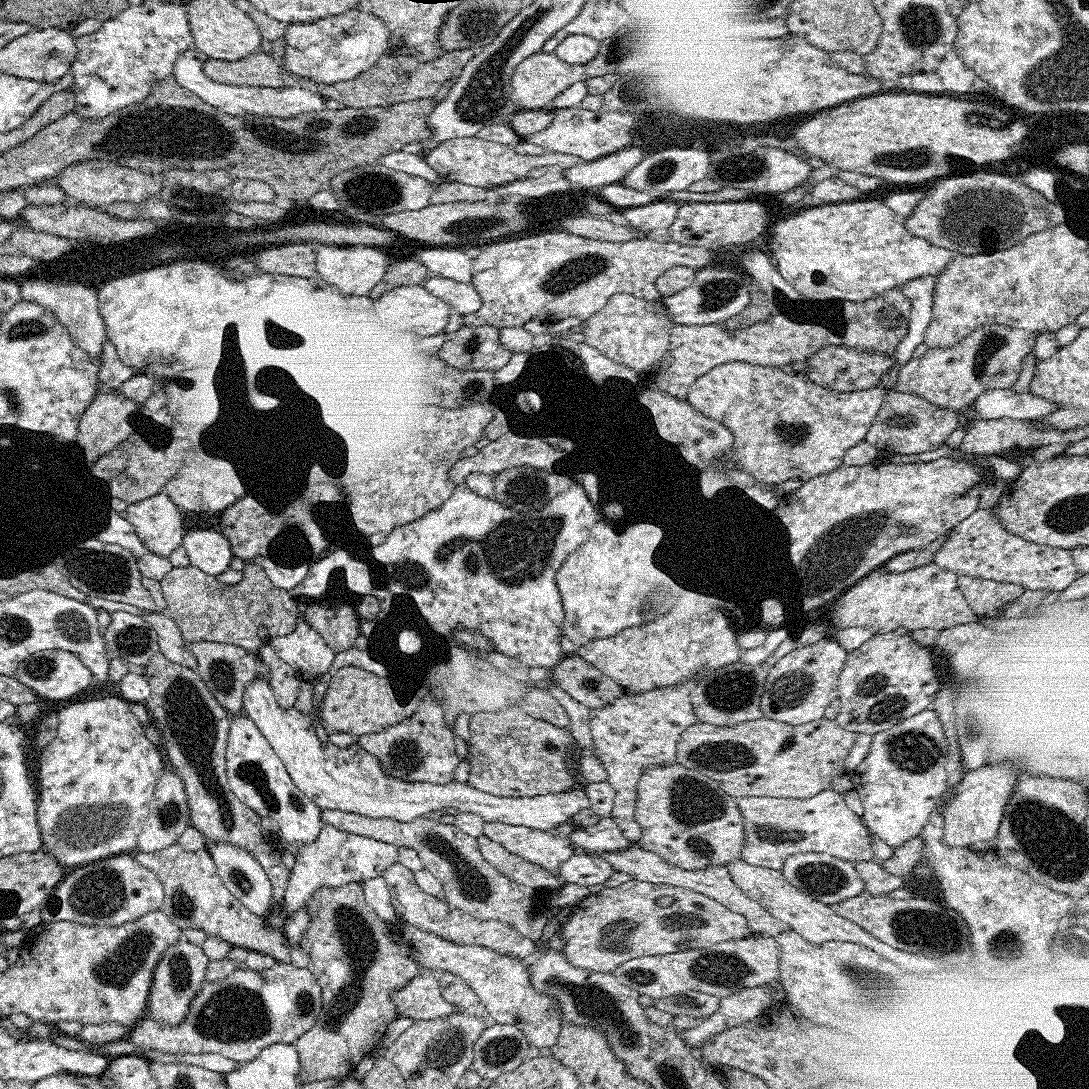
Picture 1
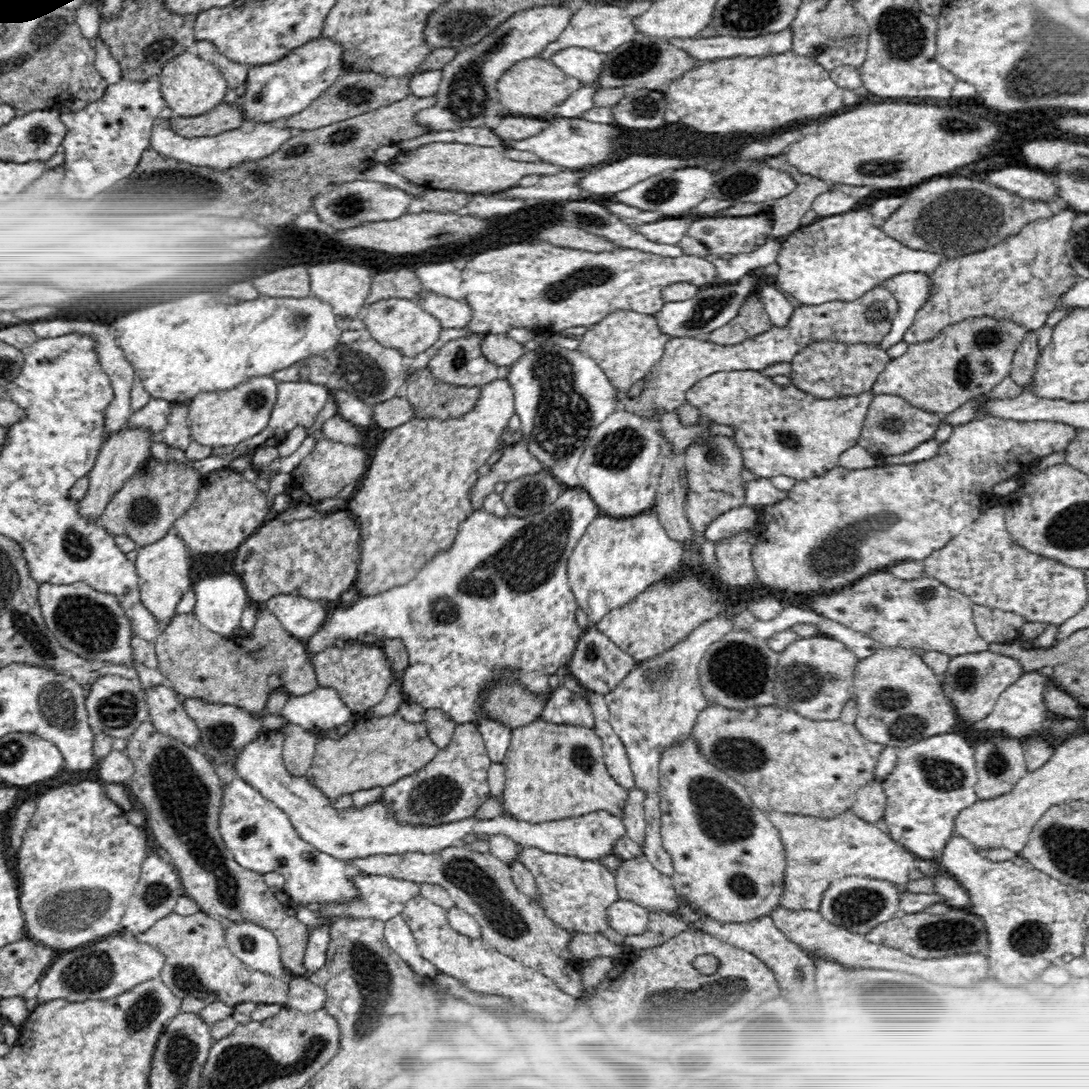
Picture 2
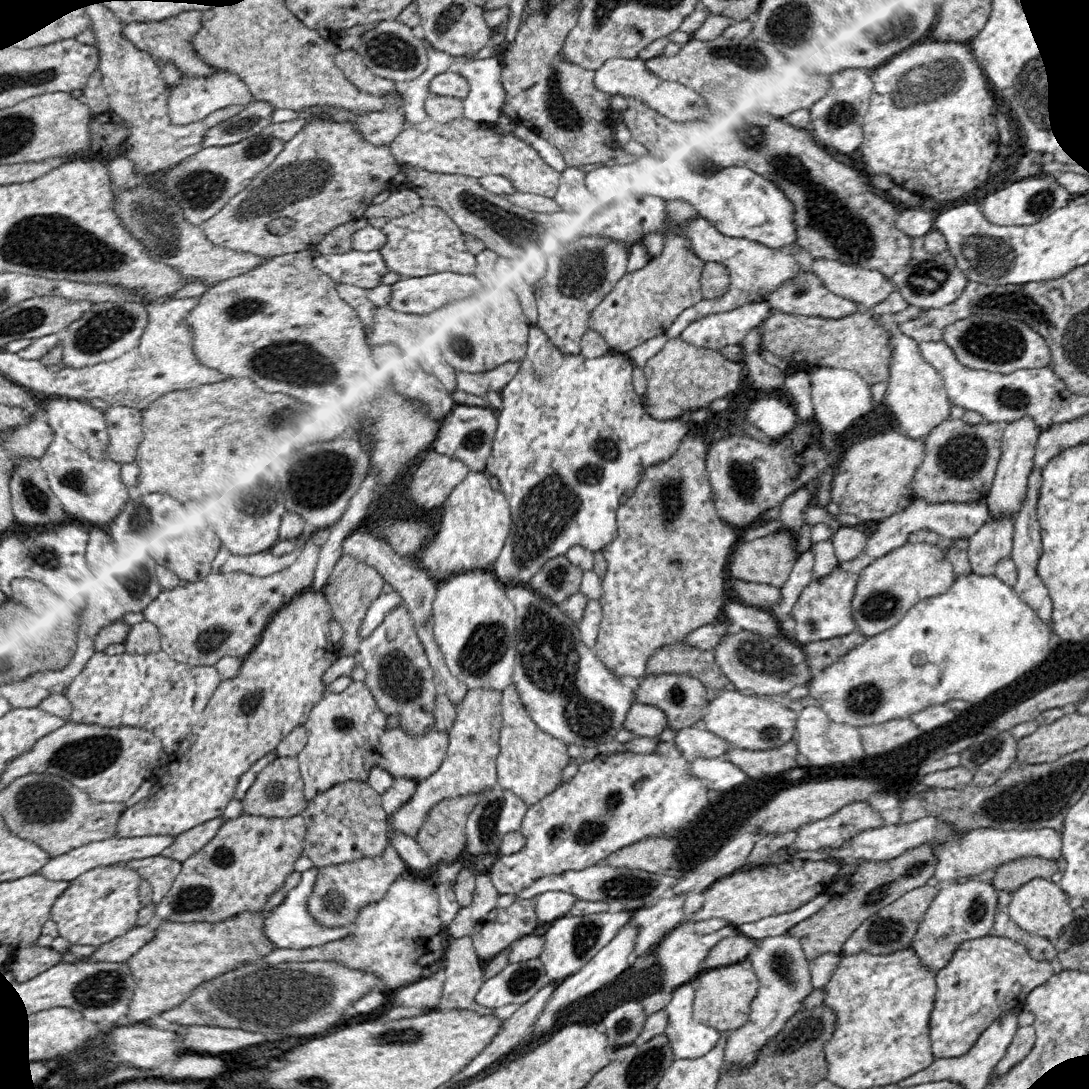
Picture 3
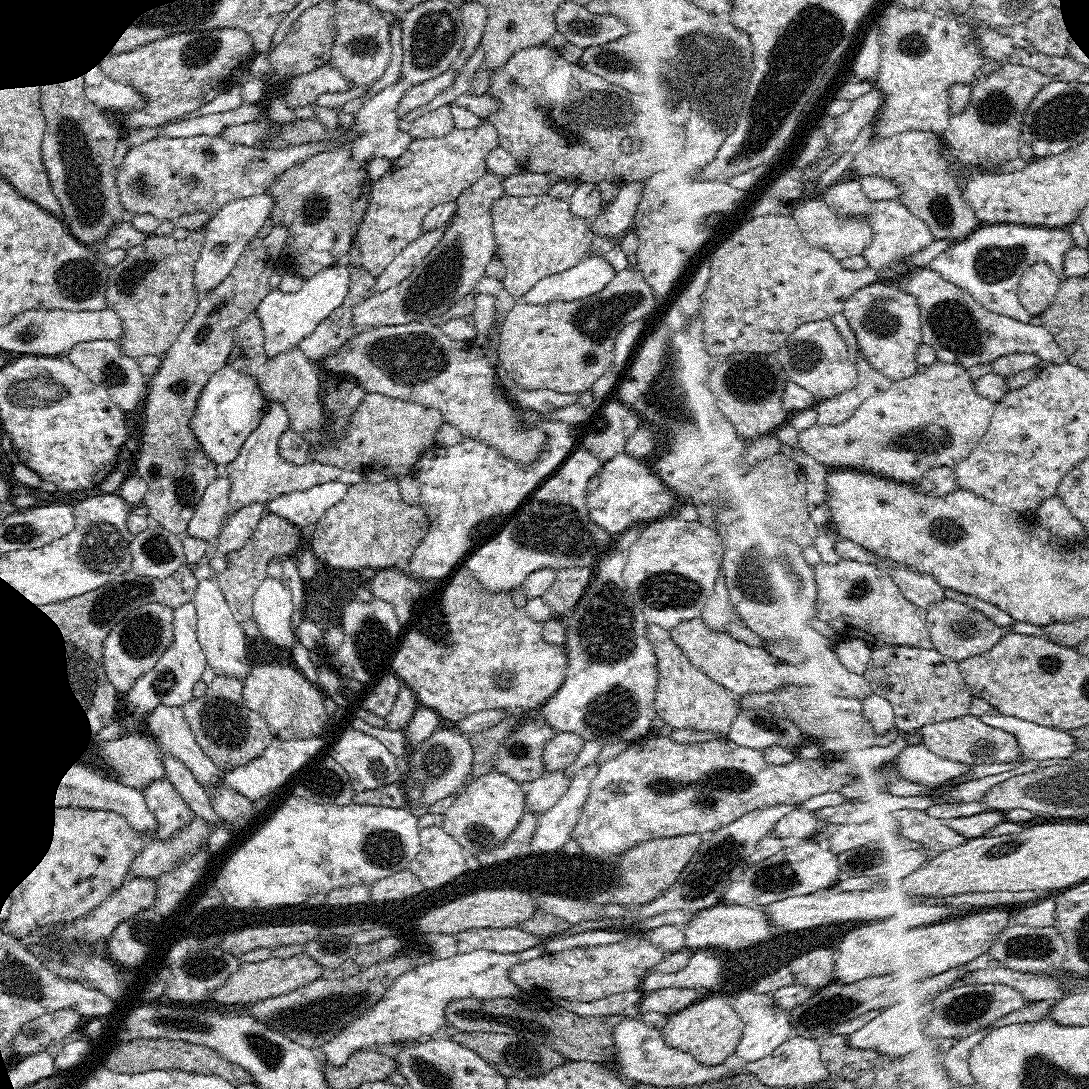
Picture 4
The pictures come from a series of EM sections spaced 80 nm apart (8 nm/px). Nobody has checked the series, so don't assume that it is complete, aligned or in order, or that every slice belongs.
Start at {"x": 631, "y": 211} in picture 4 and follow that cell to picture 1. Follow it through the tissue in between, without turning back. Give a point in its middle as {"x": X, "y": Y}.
{"x": 603, "y": 839}

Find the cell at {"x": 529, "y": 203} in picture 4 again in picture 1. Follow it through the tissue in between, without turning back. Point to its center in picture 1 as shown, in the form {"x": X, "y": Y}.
{"x": 547, "y": 850}

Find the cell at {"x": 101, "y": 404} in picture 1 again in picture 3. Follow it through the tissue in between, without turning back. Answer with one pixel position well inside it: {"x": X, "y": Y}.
{"x": 1019, "y": 437}

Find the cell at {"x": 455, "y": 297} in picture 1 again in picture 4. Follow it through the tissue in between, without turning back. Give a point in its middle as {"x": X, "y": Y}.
{"x": 542, "y": 793}

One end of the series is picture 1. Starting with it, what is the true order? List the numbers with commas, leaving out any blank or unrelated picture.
1, 2, 3, 4

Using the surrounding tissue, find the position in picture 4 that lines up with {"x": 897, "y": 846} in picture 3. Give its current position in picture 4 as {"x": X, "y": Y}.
{"x": 456, "y": 984}

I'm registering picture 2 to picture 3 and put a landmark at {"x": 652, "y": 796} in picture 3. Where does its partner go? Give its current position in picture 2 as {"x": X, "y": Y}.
{"x": 524, "y": 283}

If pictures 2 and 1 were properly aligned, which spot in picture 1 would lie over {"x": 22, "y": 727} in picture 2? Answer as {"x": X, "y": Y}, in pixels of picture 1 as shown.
{"x": 47, "y": 648}

